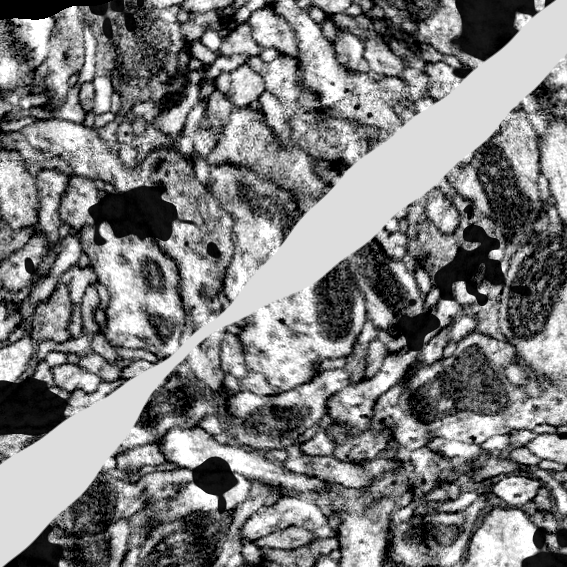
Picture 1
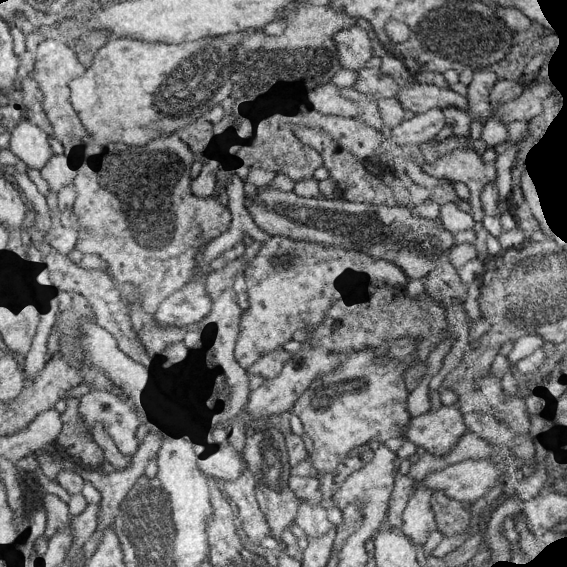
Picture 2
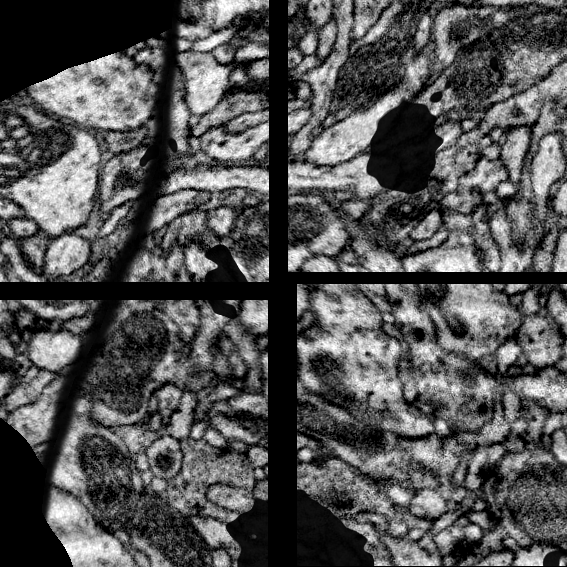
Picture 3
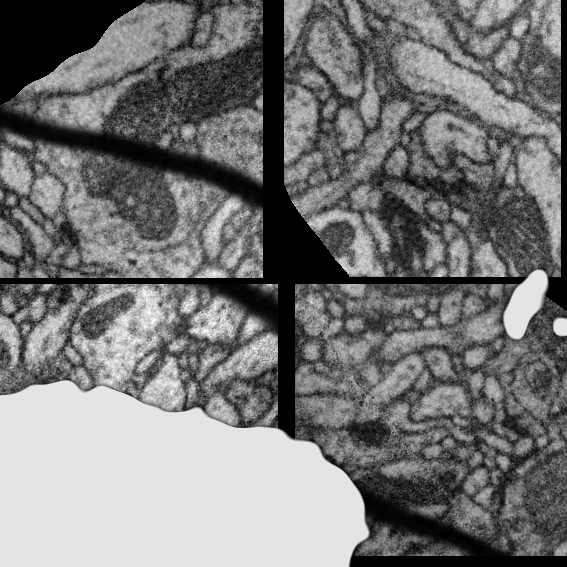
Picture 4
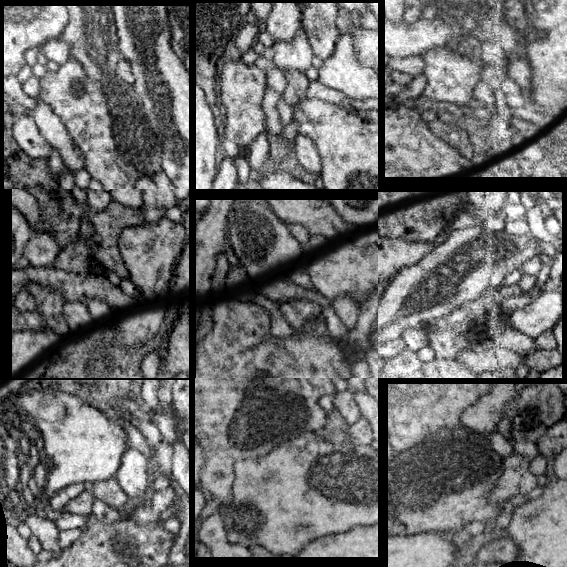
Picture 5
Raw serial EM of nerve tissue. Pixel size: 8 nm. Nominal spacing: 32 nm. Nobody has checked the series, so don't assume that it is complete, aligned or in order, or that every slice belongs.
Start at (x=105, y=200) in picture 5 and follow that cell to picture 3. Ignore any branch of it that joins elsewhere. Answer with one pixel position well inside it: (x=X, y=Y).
(x=263, y=70)

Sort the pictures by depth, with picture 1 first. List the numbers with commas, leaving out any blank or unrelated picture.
1, 3, 2, 4, 5

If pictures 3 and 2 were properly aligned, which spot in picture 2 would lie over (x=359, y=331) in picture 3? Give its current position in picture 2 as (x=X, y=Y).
(x=280, y=314)

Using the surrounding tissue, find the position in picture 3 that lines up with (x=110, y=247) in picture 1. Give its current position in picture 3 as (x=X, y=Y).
(x=499, y=323)

